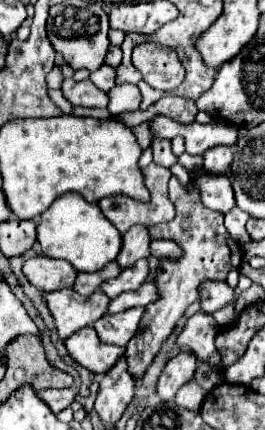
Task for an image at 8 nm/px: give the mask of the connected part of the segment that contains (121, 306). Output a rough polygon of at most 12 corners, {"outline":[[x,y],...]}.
{"outline":[[156,282],[124,292],[108,306],[108,314],[148,306],[160,298]]}

